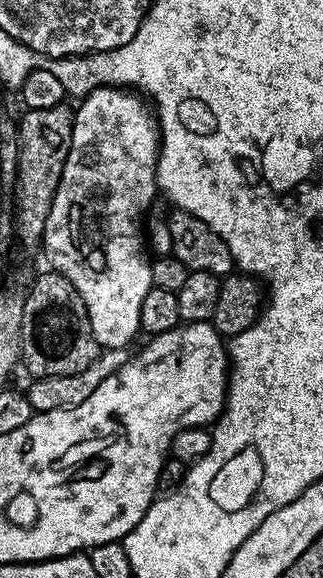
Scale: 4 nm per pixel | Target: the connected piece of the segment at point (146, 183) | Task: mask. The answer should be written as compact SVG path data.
M102 85L100 89L93 89L80 98L78 105L81 106L76 106L73 115L71 151L51 203L51 215L47 215L43 238L43 250L53 264L50 265L52 272L61 273L69 280L71 287L79 291L87 307L91 331L97 344L107 349L132 346L133 336L141 333L139 307L143 307L143 295L153 288L149 270L151 261L148 256L145 258L147 245L143 240L143 214L154 204L153 196L159 193L159 133L150 106L137 96L136 92L125 87Z

